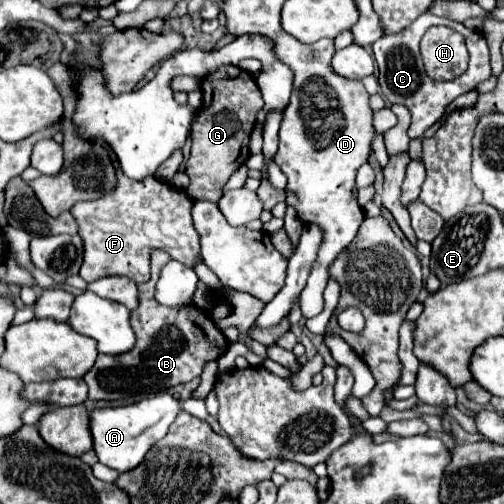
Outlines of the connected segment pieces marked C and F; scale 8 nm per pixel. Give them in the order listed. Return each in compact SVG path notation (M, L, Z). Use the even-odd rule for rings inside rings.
M422 13L410 27L406 27L404 31L396 33L396 35L386 35L382 39L378 39L374 43L374 57L378 61L378 67L380 67L380 87L382 87L382 93L388 97L390 103L404 103L410 113L412 113L412 123L408 127L408 137L410 139L416 139L420 137L430 125L434 125L448 103L452 103L458 95L466 93L466 91L472 91L476 89L482 81L486 81L492 71L490 71L490 51L488 51L488 45L482 37L482 33L476 33L476 31L470 31L466 29L462 23L450 20L442 19L442 17L436 17L432 13ZM432 25L445 25L459 33L462 33L466 37L466 45L468 45L468 51L470 51L470 65L468 69L448 81L448 83L438 83L438 81L432 81L426 71L424 71L424 65L422 65L422 57L420 57L420 51L418 51L418 43L422 39L422 35L426 33L428 27Z
M116 171L118 183L110 193L96 201L82 201L72 207L84 239L84 263L80 277L90 283L108 275L128 275L136 283L150 279L150 251L166 251L172 259L194 267L200 259L200 235L194 229L190 209L192 199L164 181L148 177L144 181L128 179Z

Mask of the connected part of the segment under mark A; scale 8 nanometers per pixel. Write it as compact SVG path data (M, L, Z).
M160 392L154 396L142 399L138 403L120 407L106 407L92 411L90 415L90 429L94 435L94 449L98 453L100 463L126 473L138 467L150 447L168 433L168 427L176 419L178 411L188 411L198 419L207 419L205 401L202 399L188 399L180 403L168 393Z

